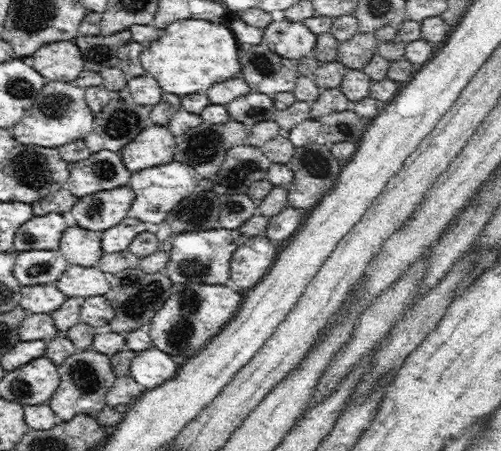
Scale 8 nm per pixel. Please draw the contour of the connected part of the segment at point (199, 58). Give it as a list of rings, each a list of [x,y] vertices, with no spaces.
[[[184,19],[170,23],[158,41],[143,48],[139,61],[166,93],[190,95],[206,91],[214,83],[226,81],[240,73],[238,43],[234,33],[224,25],[214,25],[206,19]]]

